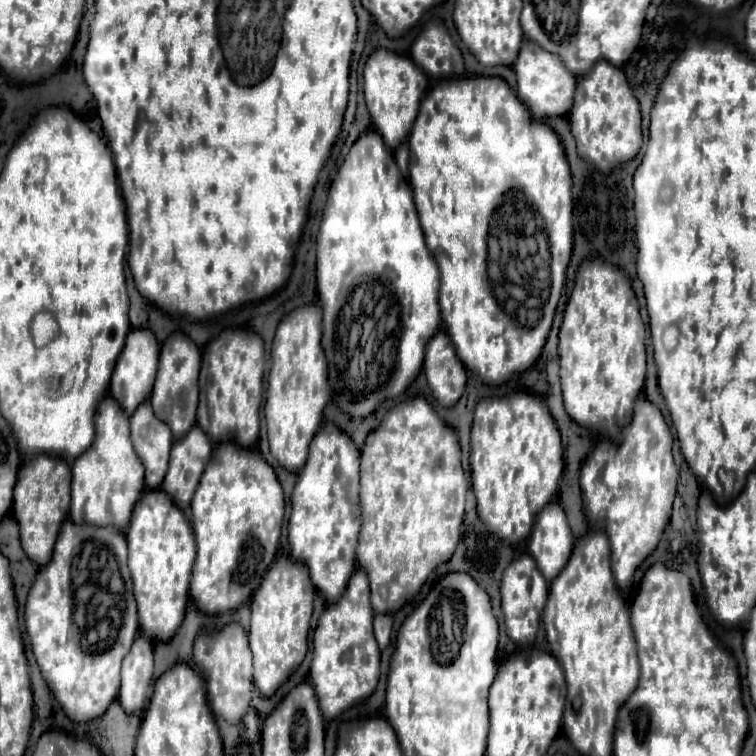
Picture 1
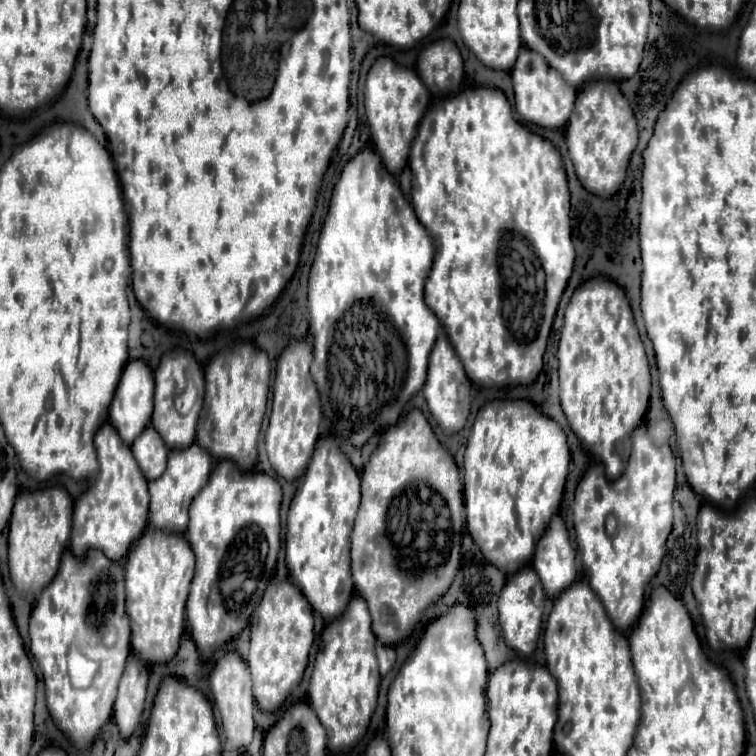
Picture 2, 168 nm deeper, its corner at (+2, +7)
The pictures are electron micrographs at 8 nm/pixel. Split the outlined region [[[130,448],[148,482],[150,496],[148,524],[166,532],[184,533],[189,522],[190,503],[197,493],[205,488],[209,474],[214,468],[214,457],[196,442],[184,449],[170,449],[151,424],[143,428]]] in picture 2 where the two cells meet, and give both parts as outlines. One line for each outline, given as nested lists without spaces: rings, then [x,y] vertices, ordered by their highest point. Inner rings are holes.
[[[147,424],[141,434],[133,440],[130,448],[147,482],[161,477],[161,474],[165,472],[171,449],[165,445],[165,441],[162,440],[161,435],[154,429],[153,425]]]
[[[196,442],[184,449],[169,450],[165,472],[158,479],[148,482],[150,496],[148,524],[166,532],[184,533],[189,522],[190,503],[197,493],[205,488],[214,464],[214,457]]]

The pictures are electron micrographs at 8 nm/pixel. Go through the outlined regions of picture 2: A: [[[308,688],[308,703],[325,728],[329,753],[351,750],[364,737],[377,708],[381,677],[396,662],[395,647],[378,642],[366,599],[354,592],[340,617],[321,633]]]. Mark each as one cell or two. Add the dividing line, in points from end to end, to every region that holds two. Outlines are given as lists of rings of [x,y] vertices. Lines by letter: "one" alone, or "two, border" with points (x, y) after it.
A: two, border (377, 641), (375, 644), (375, 658), (381, 676)

